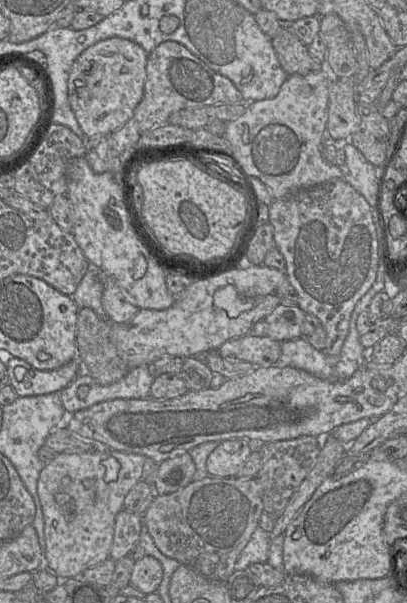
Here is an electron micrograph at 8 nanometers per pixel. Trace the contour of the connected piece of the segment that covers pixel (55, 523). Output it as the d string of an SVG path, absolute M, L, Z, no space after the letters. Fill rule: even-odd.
M95 445L95 450L90 450L83 453L58 453L56 456L48 463L44 463L38 481L37 481L37 492L39 501L41 503L42 512L44 516L44 535L45 535L45 558L44 566L52 573L54 573L60 580L79 577L87 568L93 567L102 561L110 558L111 547L113 543L114 536L114 526L116 515L123 509L124 499L128 492L146 476L146 468L148 467L148 458L142 455L134 453L125 453L112 449L108 449L103 446ZM114 457L120 463L120 470L118 472L118 478L115 481L105 482L104 476L106 472L106 459Z

